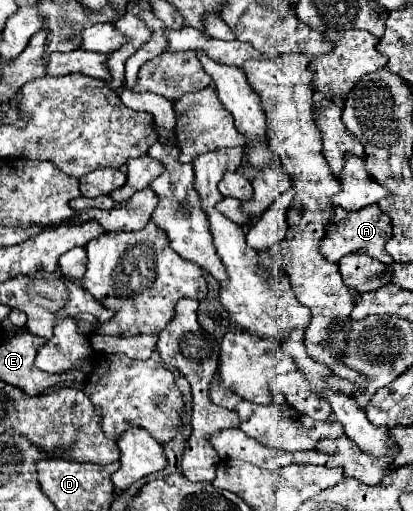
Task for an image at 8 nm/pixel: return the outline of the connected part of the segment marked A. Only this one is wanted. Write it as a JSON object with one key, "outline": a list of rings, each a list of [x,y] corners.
{"outline":[[[334,206],[332,218],[326,226],[326,234],[320,242],[320,254],[330,262],[338,262],[346,254],[366,252],[372,258],[382,260],[382,264],[392,264],[394,260],[390,258],[390,254],[386,254],[386,248],[384,248],[386,242],[390,240],[390,234],[392,234],[390,218],[386,214],[382,214],[378,206],[366,206],[366,208],[354,210],[354,212],[346,212],[346,210]]]}

